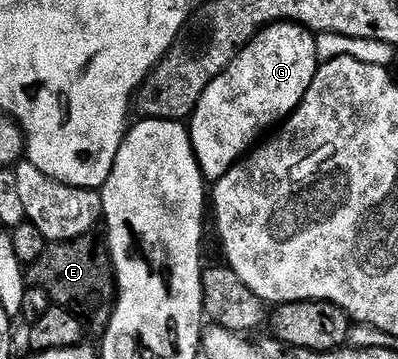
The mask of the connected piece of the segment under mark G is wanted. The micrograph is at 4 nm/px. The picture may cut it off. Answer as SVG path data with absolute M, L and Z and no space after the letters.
M274 23L238 54L238 58L227 71L216 77L212 85L208 85L189 124L190 138L194 140L194 151L198 154L198 163L201 164L202 173L207 180L225 180L229 176L226 174L233 169L234 162L238 158L241 160L259 142L257 139L269 127L277 128L283 121L289 120L290 116L306 102L320 70L318 43L314 39L317 39L315 32L302 27L299 23Z

